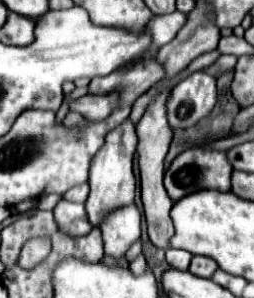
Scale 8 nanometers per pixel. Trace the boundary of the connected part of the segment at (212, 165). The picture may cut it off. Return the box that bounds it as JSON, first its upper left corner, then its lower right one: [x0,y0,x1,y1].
[165,149,231,201]

